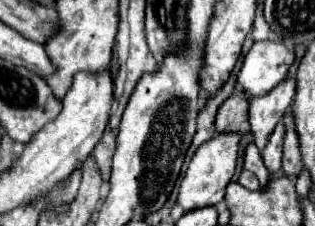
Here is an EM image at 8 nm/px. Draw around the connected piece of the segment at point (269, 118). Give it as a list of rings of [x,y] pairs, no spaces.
[[[286,78],[286,82],[282,82],[282,86],[276,86],[274,90],[270,90],[270,94],[262,94],[262,96],[254,96],[250,100],[250,126],[252,126],[252,136],[254,136],[254,144],[258,148],[264,148],[268,142],[268,136],[272,134],[274,126],[278,124],[280,118],[284,118],[286,110],[292,104],[296,92],[296,78]]]

